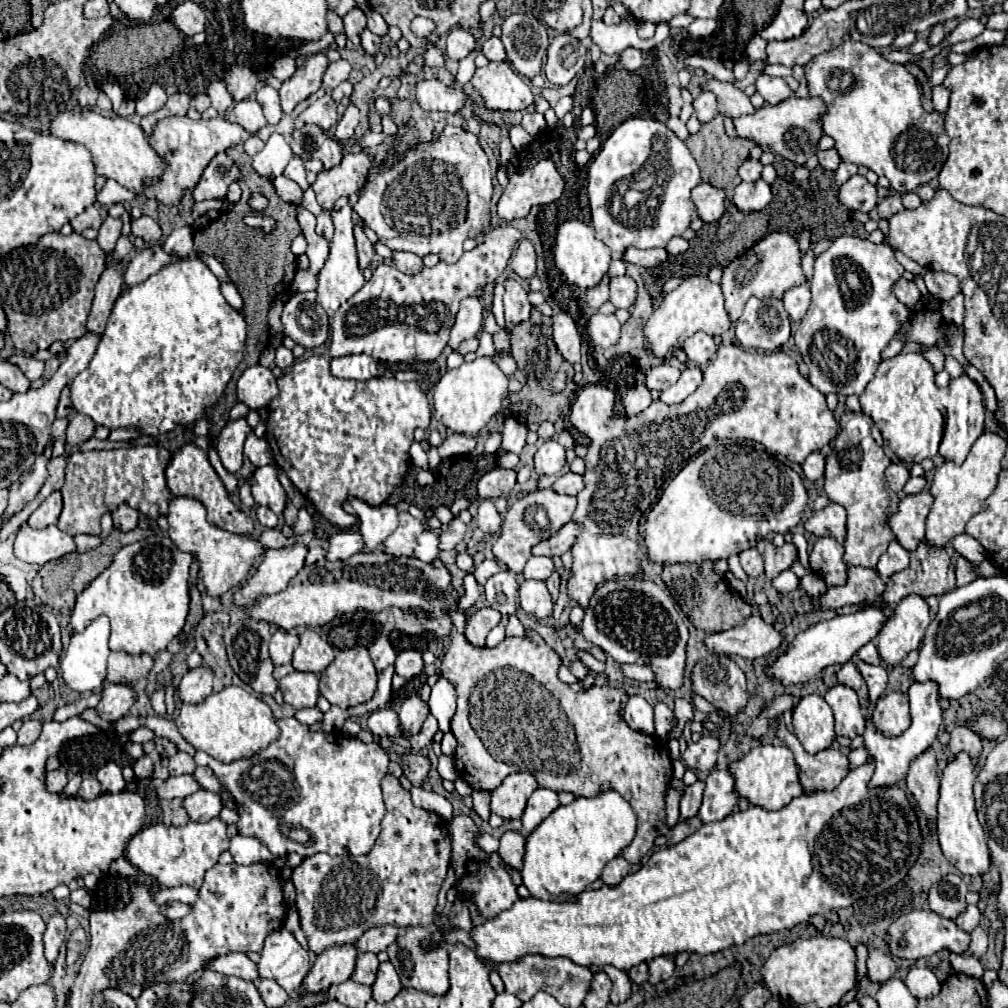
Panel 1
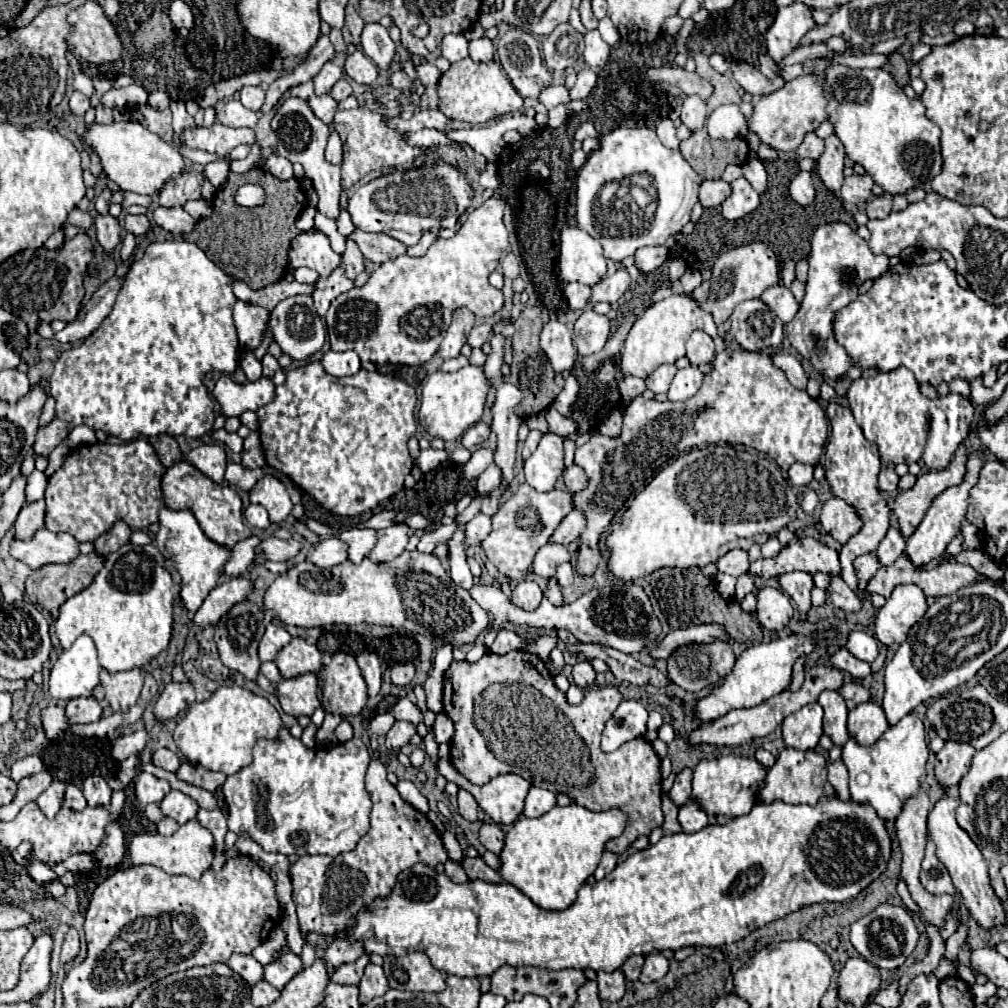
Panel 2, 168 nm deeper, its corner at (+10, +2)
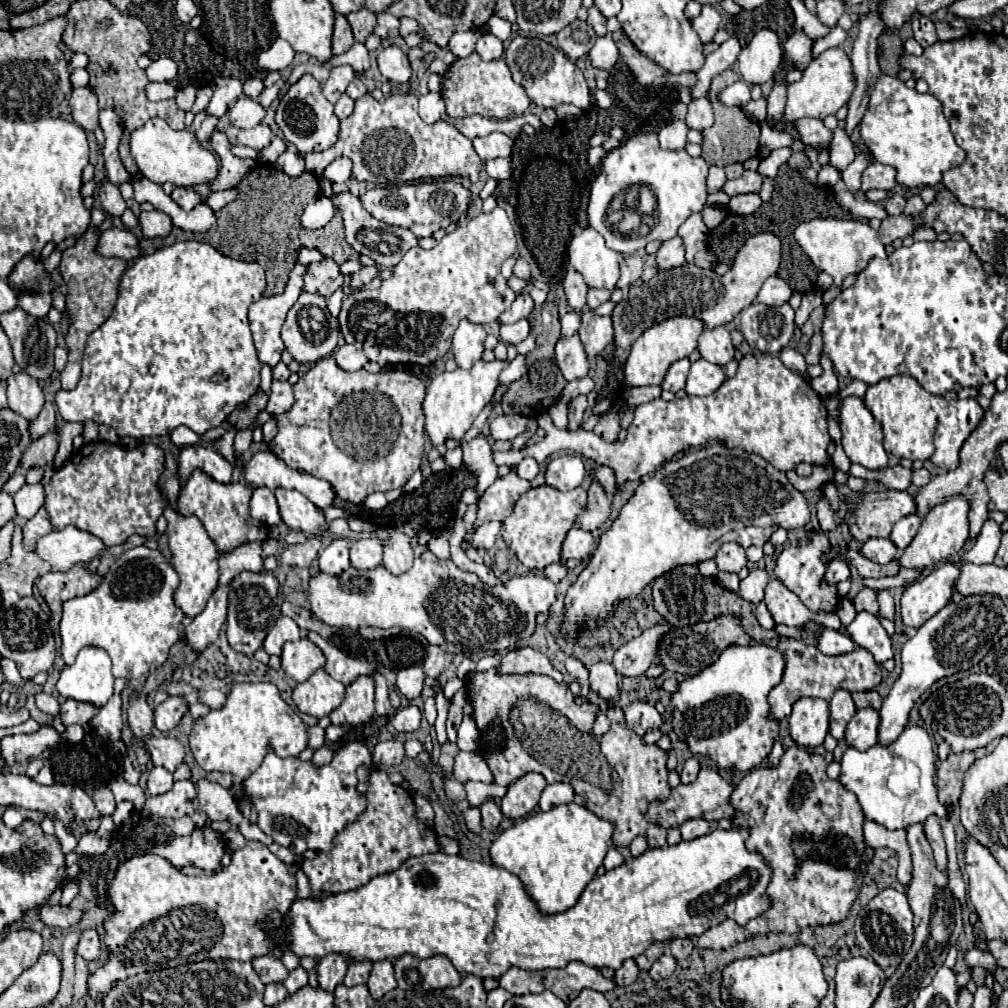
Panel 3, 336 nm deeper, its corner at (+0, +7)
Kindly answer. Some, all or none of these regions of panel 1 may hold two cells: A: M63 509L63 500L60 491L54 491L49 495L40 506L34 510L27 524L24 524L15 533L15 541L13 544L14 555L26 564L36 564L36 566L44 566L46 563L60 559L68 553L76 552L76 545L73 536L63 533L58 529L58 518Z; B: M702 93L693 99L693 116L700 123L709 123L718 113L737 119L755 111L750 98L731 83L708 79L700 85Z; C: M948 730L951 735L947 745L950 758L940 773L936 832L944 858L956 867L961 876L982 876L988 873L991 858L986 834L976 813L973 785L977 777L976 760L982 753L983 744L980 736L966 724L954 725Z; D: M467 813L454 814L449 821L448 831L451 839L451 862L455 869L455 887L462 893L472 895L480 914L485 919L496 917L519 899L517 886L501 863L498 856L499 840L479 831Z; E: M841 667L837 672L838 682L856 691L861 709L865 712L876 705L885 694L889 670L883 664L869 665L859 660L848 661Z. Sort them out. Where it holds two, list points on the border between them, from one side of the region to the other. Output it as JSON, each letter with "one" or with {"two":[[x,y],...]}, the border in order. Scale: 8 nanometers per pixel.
{"A":{"two":[[56,524],[50,524],[43,528],[33,528],[27,525]]},"B":{"two":[[702,92],[709,90],[713,94],[716,100],[716,109],[719,112]]},"C":{"two":[[950,756],[957,755],[962,751],[975,761]]},"D":{"two":[[479,831],[475,837],[478,847],[489,853],[497,852]]},"E":{"two":[[855,661],[855,667],[865,682],[868,702],[872,706]]}}

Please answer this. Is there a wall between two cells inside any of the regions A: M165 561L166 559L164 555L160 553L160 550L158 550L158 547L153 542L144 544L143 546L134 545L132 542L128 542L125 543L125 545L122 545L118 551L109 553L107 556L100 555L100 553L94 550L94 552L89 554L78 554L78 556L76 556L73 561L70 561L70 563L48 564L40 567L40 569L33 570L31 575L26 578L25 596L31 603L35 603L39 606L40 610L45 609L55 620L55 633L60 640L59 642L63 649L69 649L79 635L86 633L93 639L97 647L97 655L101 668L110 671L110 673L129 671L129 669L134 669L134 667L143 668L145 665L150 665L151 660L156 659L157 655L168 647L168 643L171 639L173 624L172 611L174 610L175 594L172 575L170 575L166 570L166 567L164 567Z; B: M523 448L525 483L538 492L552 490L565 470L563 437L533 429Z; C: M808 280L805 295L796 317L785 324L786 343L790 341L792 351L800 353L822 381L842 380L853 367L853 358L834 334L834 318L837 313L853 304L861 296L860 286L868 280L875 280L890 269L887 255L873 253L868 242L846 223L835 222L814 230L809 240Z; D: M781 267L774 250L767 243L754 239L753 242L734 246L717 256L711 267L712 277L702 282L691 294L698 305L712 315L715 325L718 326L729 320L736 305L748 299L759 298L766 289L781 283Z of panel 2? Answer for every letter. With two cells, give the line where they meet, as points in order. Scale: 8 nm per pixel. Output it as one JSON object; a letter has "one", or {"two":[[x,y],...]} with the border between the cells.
{"A":{"two":[[105,556],[103,564],[91,581],[84,588],[70,596],[59,607],[55,619]]},"B":{"two":[[545,434],[539,440],[534,450],[524,459]]},"C":"one","D":"one"}

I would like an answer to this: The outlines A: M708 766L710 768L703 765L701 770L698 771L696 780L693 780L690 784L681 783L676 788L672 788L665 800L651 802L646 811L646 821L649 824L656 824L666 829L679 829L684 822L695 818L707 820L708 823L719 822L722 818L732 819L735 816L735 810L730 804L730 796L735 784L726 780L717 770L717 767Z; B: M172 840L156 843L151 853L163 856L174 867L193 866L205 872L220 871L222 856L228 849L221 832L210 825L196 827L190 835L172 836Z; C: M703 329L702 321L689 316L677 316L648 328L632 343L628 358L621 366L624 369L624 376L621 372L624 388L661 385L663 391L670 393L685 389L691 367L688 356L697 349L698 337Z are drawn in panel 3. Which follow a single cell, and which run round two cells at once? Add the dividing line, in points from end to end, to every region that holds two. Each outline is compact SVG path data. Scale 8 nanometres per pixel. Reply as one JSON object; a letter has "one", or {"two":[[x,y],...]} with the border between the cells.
{"A":"one","B":"one","C":{"two":[[687,357],[678,359],[665,372],[661,384]]}}

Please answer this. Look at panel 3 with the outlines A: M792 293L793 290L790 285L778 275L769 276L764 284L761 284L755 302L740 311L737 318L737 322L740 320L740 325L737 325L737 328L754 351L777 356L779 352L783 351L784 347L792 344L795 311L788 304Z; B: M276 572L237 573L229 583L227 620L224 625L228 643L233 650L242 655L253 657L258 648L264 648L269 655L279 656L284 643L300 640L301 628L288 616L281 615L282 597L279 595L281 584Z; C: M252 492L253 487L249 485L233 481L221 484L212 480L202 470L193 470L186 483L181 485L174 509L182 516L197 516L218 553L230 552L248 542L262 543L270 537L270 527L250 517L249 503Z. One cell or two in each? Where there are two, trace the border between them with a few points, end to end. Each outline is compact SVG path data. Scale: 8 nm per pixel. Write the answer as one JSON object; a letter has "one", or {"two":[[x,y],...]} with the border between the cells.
{"A":{"two":[[755,301],[769,306],[779,306],[784,302],[787,303]]},"B":{"two":[[281,615],[268,629],[263,639],[263,646]]},"C":"one"}

